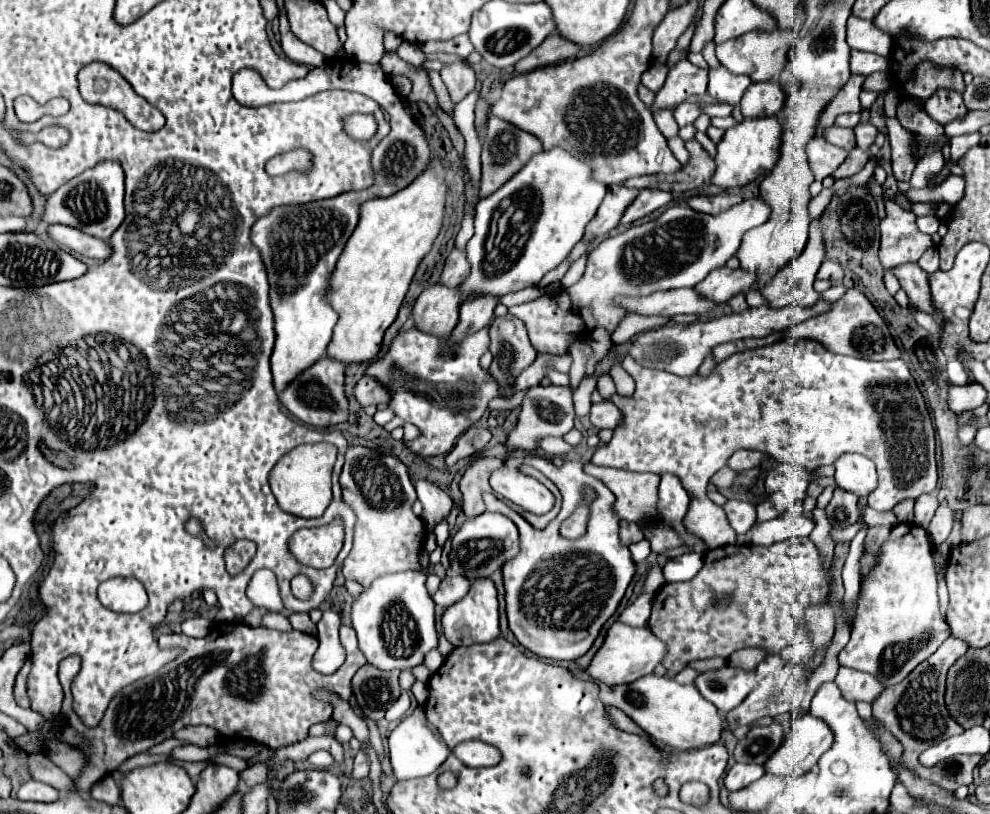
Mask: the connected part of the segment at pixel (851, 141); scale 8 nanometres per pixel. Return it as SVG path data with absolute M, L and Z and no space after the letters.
M831 125L823 131L823 139L827 143L833 143L833 145L839 145L841 149L847 149L851 151L855 147L855 135L853 135L853 129L849 127L839 127L839 125Z

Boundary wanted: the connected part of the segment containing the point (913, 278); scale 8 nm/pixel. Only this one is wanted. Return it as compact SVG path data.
M917 263L915 265L901 265L901 269L891 269L891 273L897 275L901 289L907 293L909 309L913 313L923 311L923 313L935 317L937 309L933 307L933 301L931 301L931 289L929 289L927 273Z

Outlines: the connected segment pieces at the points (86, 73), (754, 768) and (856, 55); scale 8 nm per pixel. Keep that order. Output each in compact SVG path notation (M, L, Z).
M91 63L91 65L83 67L79 71L79 93L91 105L105 105L105 107L121 111L127 117L127 121L141 131L157 131L165 125L165 117L159 113L159 109L155 109L143 97L139 97L121 75L113 73L113 69L109 65Z
M735 763L729 773L725 775L725 789L727 791L739 791L743 787L747 787L749 783L757 781L759 777L765 775L765 769L763 765L743 765L743 763Z
M853 49L851 51L851 73L859 75L871 75L873 71L889 71L889 59L875 55L875 53L863 53Z

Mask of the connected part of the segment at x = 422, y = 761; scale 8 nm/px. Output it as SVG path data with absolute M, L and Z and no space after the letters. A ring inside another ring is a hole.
M417 707L389 735L389 755L391 755L395 779L413 779L413 777L425 777L425 775L431 775L433 771L437 771L441 767L441 763L447 759L449 749L447 749L443 737L427 721L423 707Z

